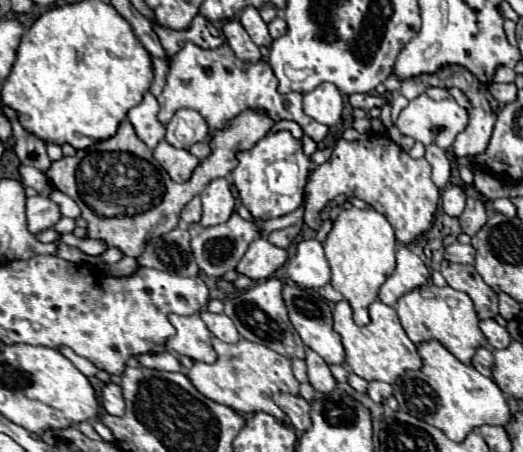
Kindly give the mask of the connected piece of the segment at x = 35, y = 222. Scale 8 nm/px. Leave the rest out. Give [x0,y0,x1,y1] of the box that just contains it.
[26,195,60,233]

